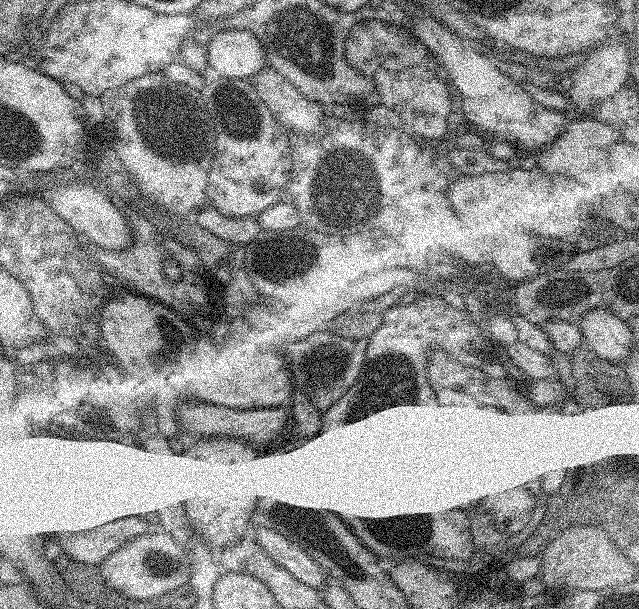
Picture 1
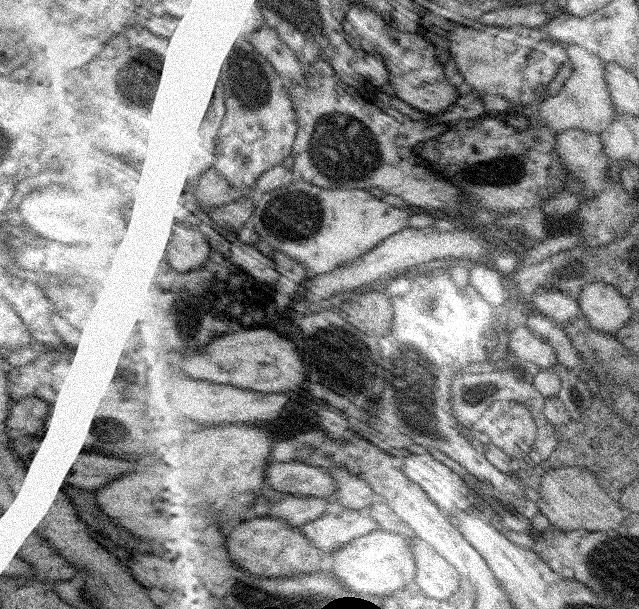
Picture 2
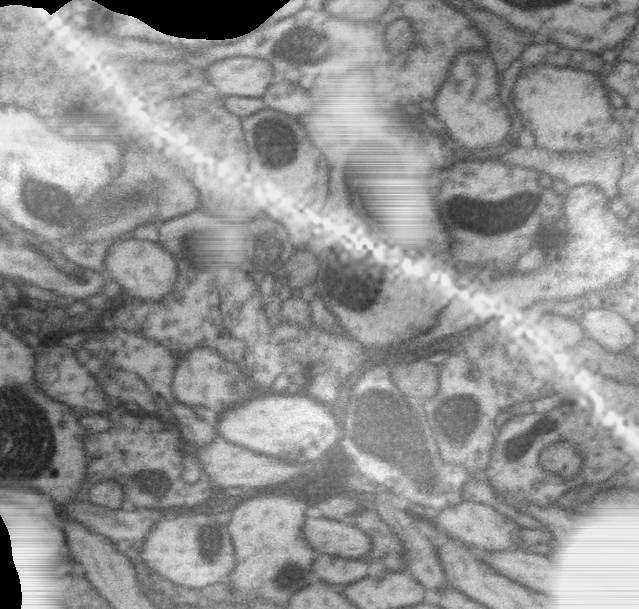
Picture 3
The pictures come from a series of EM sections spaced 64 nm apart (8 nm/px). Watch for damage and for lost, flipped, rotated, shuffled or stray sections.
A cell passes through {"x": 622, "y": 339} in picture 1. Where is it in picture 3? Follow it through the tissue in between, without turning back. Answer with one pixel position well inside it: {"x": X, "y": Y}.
{"x": 610, "y": 330}

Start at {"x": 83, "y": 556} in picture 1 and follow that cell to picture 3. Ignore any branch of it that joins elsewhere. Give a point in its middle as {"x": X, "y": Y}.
{"x": 120, "y": 527}

